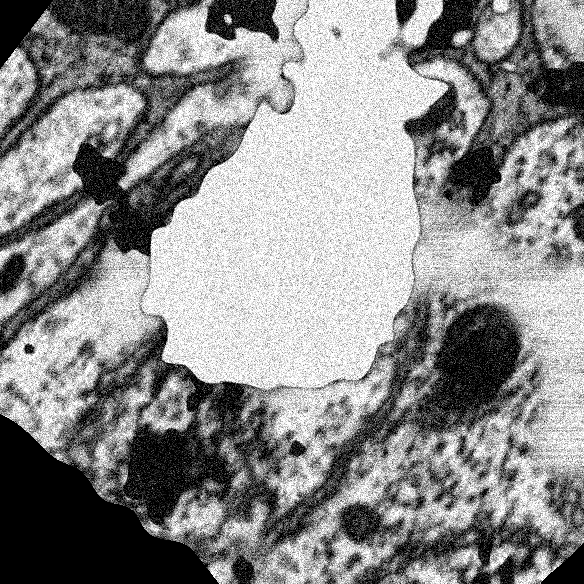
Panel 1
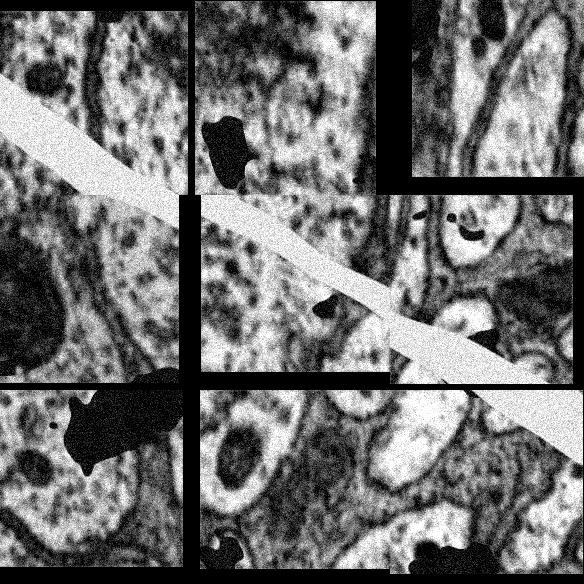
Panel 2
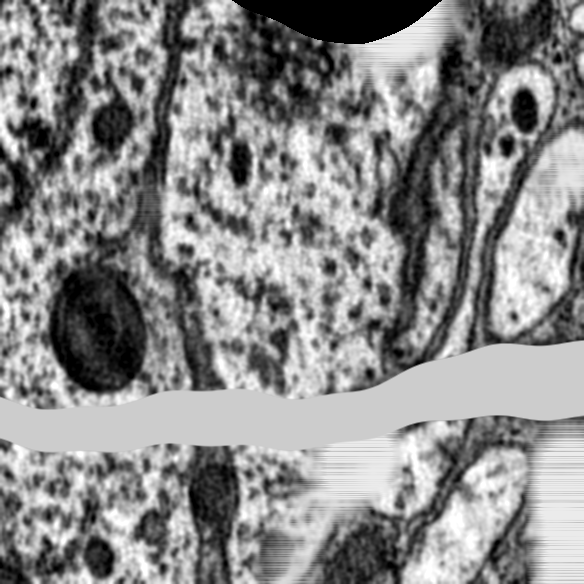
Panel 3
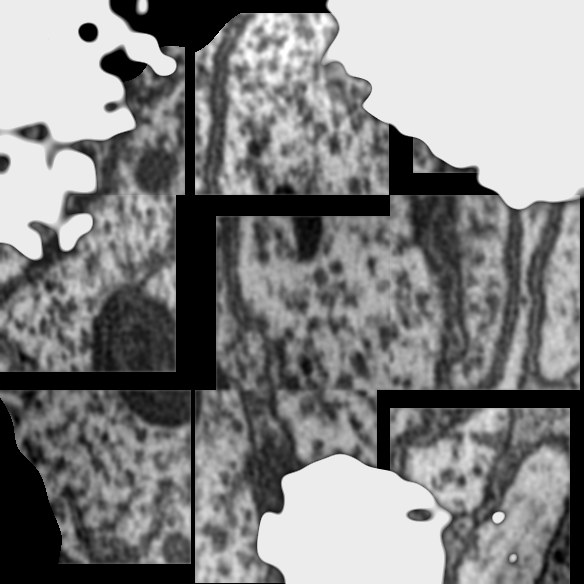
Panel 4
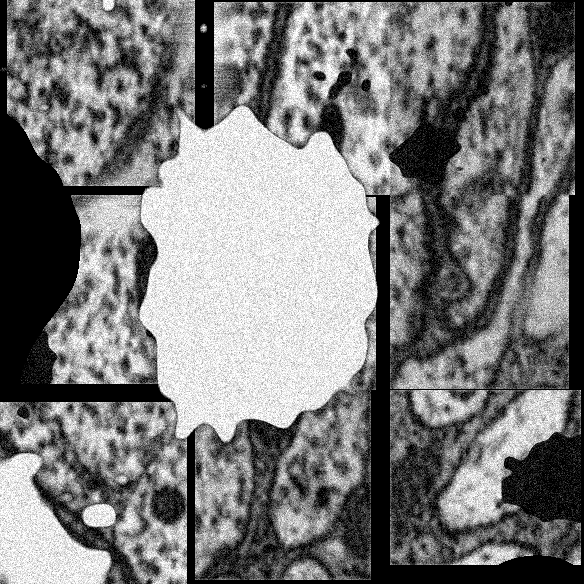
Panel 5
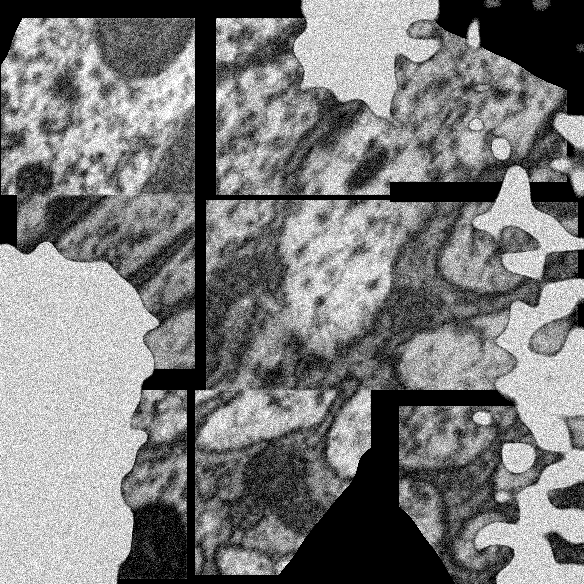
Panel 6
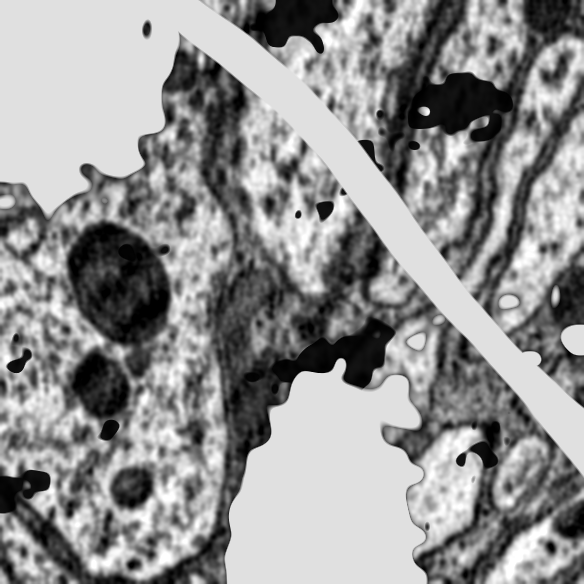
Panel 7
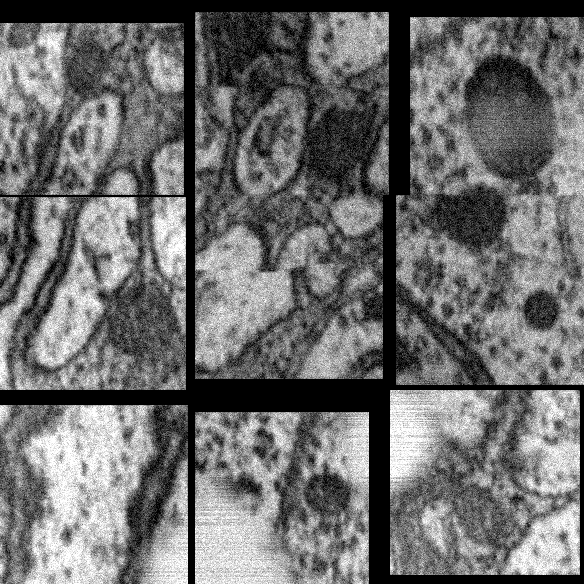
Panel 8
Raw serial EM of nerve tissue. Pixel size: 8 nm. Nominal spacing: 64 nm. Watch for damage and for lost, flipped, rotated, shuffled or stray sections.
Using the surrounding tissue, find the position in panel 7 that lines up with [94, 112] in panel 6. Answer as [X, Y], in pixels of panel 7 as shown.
[141, 391]

